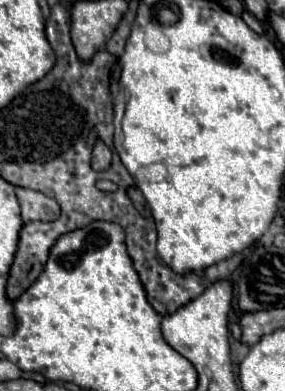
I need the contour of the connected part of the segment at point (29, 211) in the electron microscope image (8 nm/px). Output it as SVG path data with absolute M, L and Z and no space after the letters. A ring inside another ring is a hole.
M16 187L16 195L22 205L24 223L30 223L30 221L48 223L60 217L60 205L52 197L46 197L44 193L24 189L24 187Z

